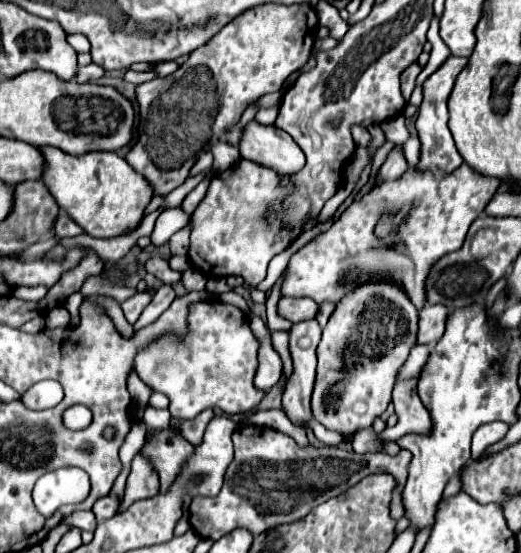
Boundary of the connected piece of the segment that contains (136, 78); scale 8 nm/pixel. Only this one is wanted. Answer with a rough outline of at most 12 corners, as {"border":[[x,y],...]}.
{"border":[[125,71],[125,81],[141,85],[155,77],[153,71]]}

